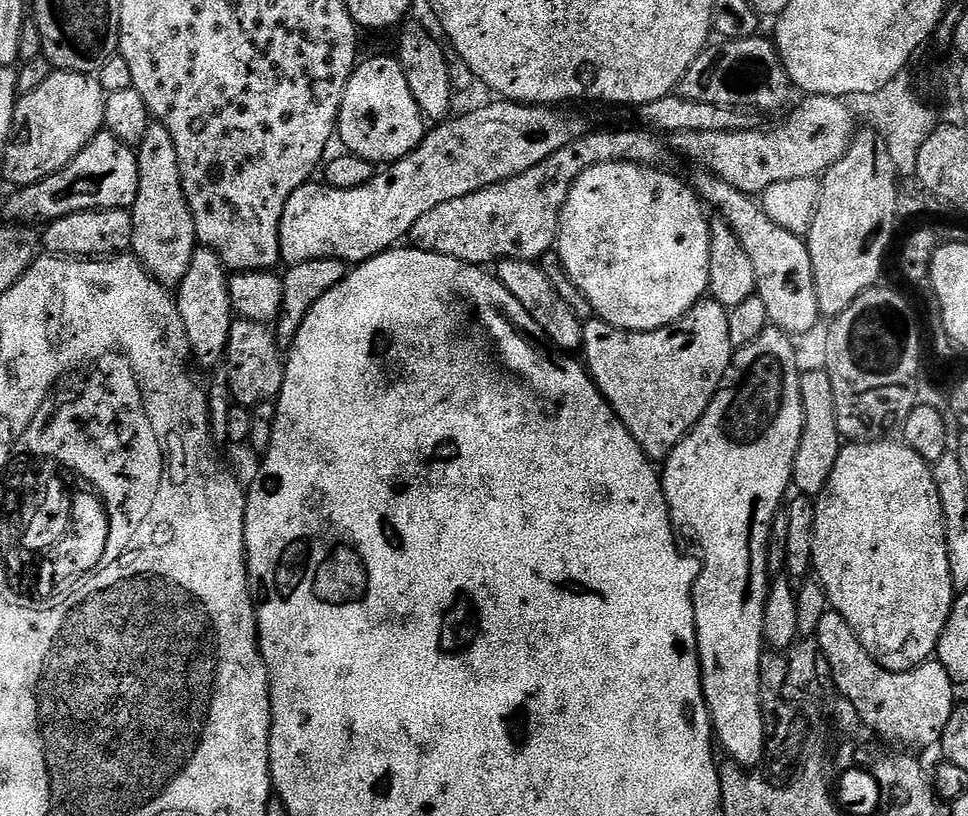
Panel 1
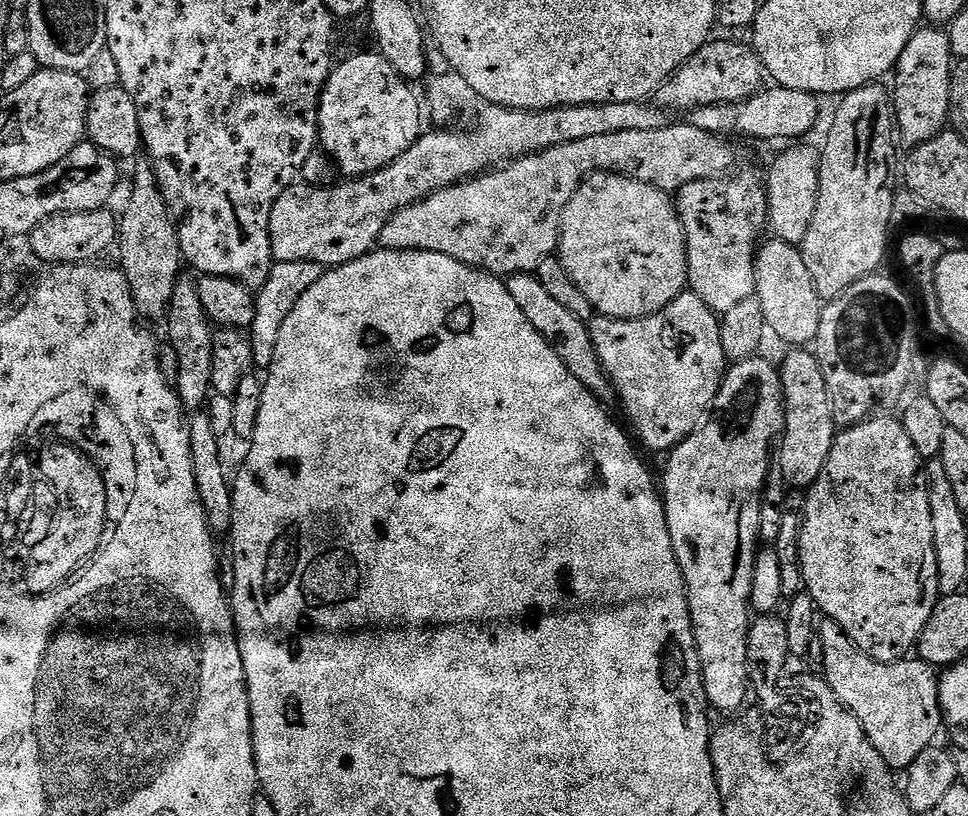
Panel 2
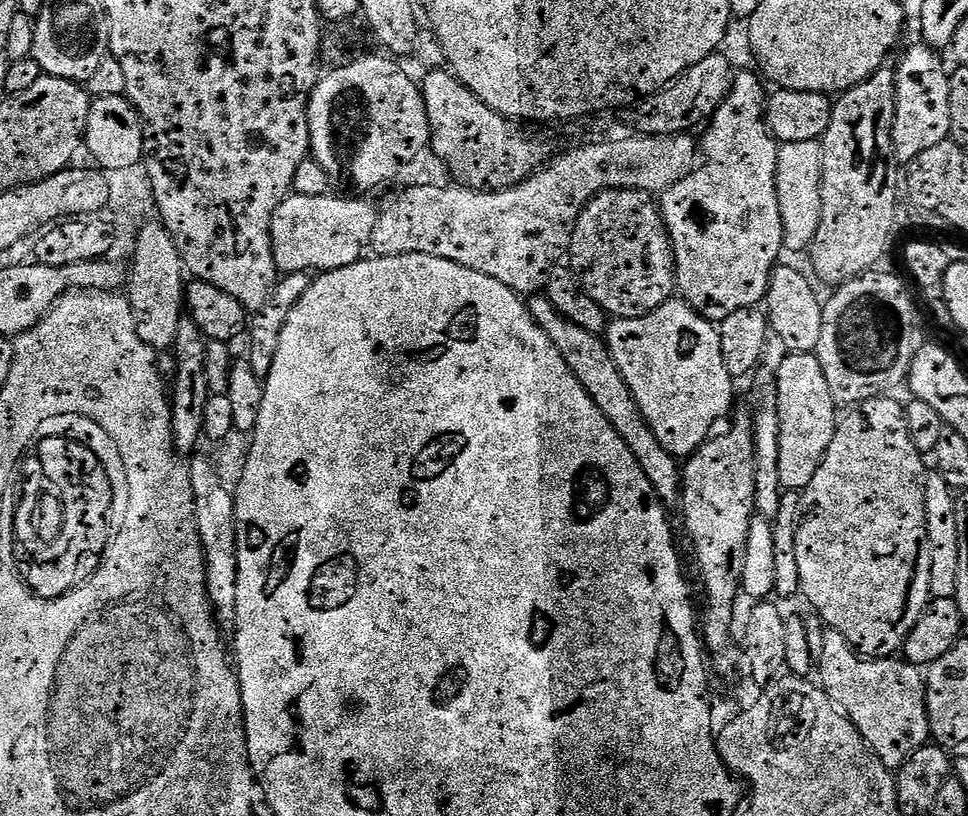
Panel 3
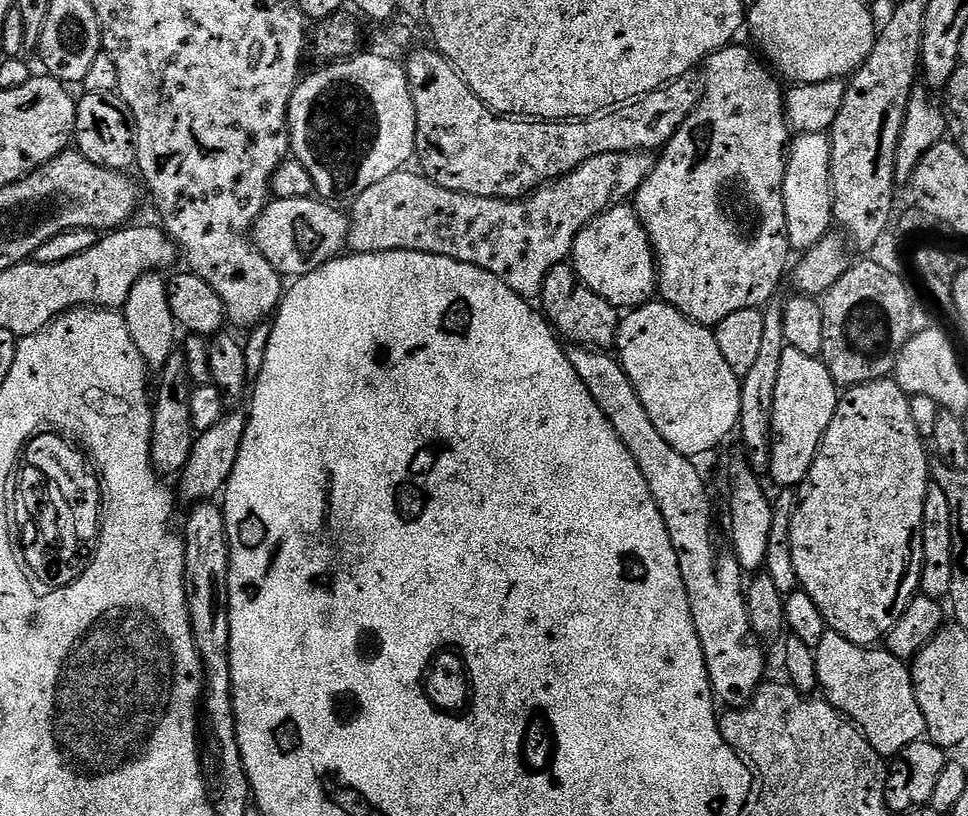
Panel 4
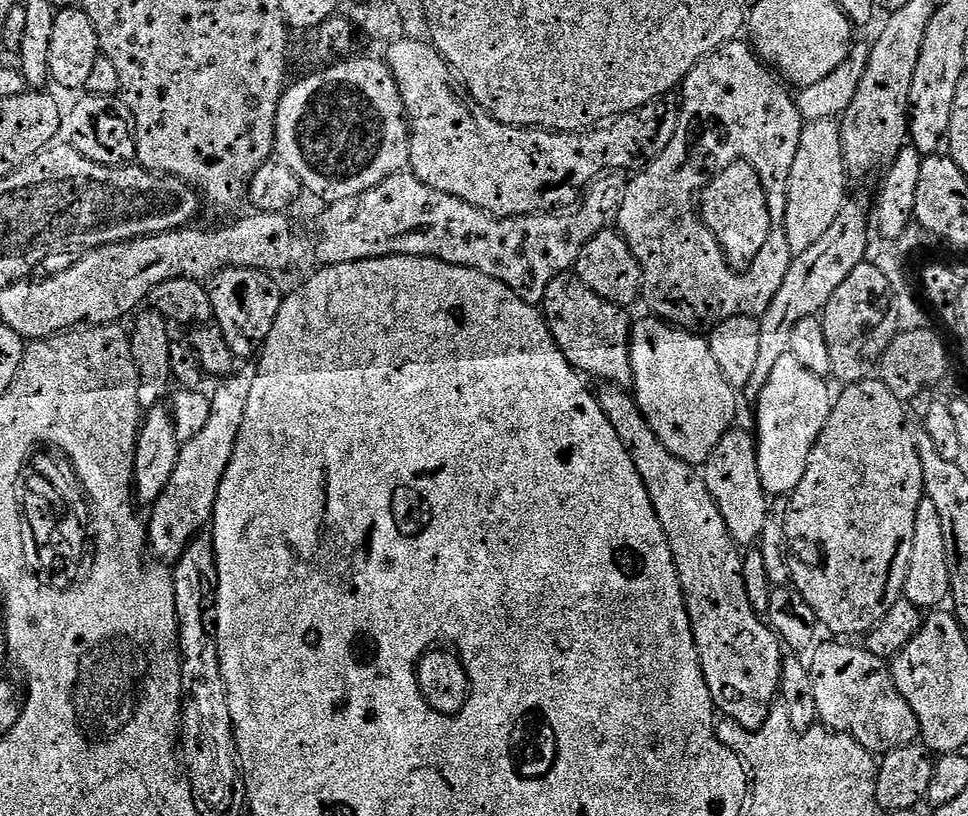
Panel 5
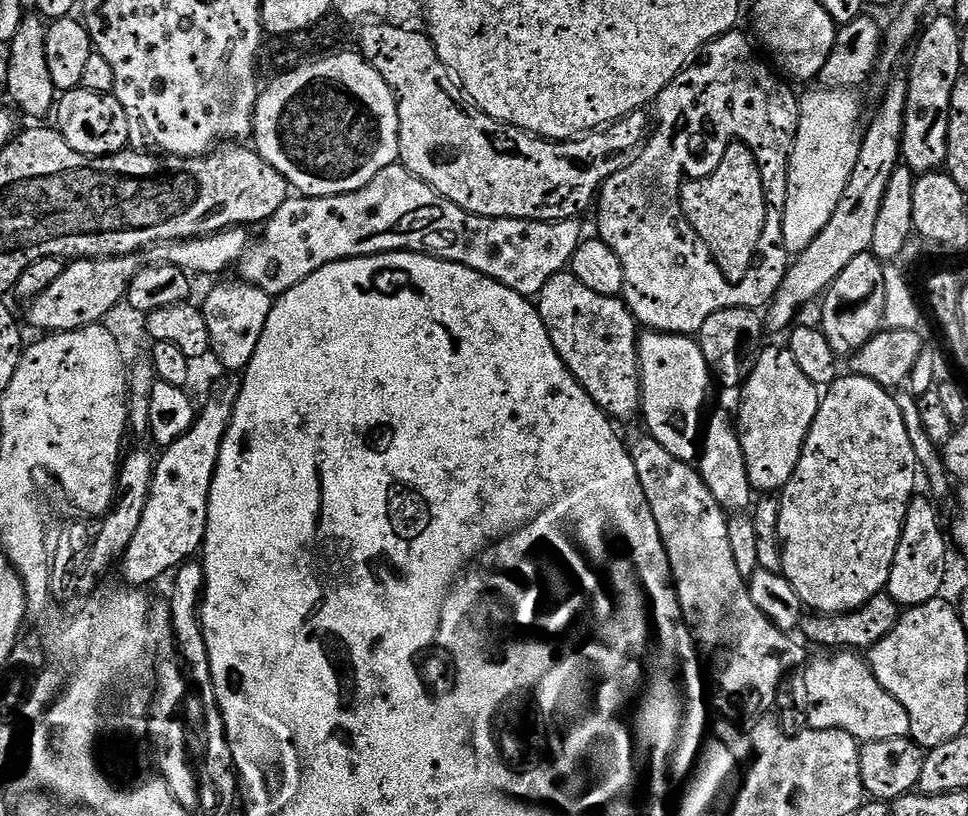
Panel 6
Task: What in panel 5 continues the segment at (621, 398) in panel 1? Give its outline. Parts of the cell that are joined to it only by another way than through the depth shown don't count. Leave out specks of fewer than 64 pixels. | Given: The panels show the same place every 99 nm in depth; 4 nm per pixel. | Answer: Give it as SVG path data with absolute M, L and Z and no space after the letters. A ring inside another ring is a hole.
M638 319L631 325L632 384L636 404L648 425L679 460L703 466L714 446L733 427L737 389L723 377L709 341L667 320Z

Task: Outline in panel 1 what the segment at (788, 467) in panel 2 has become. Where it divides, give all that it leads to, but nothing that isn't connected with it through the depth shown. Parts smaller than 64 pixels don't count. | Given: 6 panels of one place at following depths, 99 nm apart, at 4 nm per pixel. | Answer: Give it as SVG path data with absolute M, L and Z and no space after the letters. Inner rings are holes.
M817 366L801 375L800 397L804 407L804 429L792 467L792 484L797 493L816 498L824 491L842 447L842 437L834 414L834 390L823 367Z

